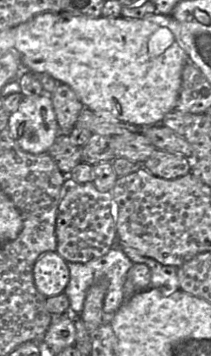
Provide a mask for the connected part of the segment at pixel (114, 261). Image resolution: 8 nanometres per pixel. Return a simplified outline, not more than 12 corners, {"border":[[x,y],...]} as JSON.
{"border":[[119,248],[86,263],[67,262],[64,293],[69,311],[80,314],[87,290],[108,280],[103,313],[124,303],[133,262]]}

